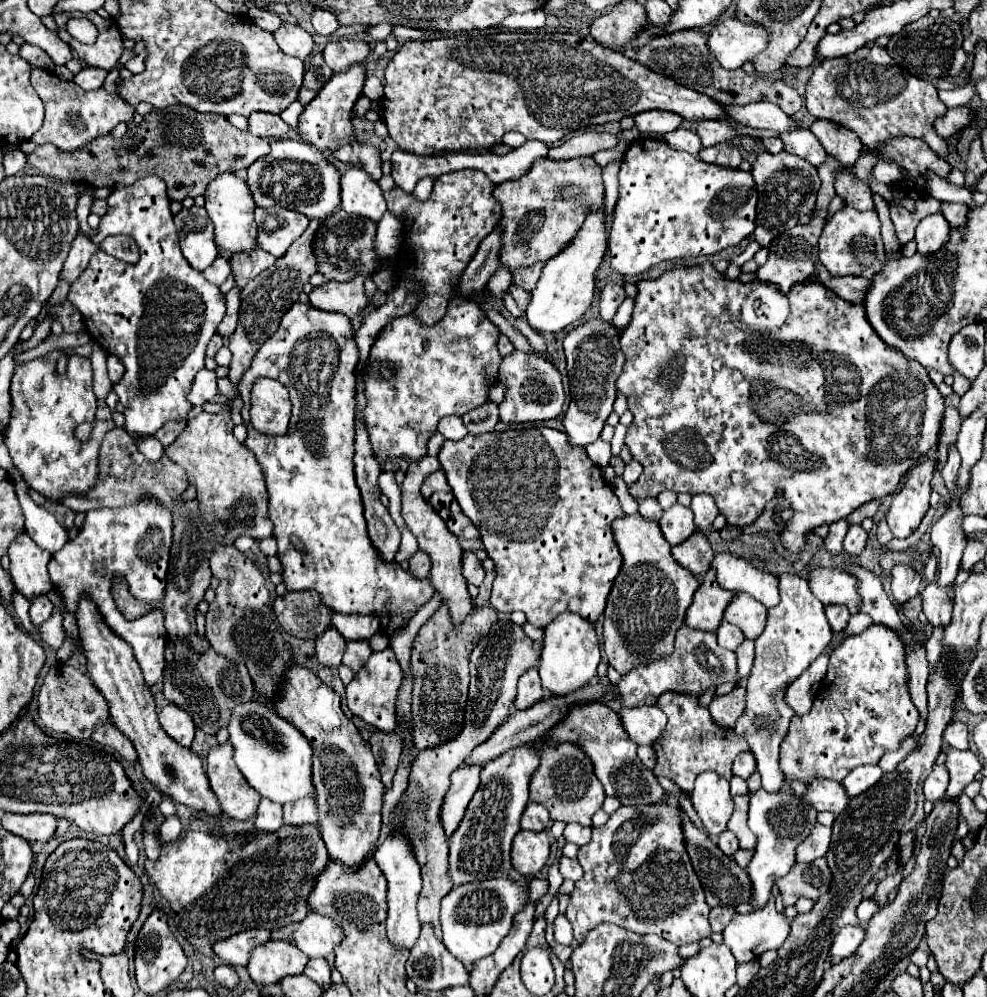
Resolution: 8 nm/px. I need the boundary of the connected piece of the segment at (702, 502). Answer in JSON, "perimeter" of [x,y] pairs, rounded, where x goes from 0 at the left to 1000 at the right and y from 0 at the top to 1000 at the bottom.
{"perimeter":[[[718,495],[702,497],[700,512],[702,512],[702,516],[704,516],[704,528],[706,528],[708,532],[720,530],[722,522],[724,522],[726,516],[728,516],[728,510],[726,510],[724,502],[722,502]]]}

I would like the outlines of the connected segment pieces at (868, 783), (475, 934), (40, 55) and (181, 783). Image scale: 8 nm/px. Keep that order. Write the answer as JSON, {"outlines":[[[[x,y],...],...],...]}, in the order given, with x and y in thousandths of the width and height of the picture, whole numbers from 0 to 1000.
{"outlines":[[[[868,768],[868,772],[862,772],[856,778],[854,788],[860,800],[866,800],[874,796],[876,792],[880,792],[882,788],[887,788],[893,780],[895,780],[895,772],[891,768]]],[[[502,881],[491,885],[475,885],[475,889],[459,891],[447,905],[449,947],[453,949],[453,953],[471,969],[477,969],[483,963],[499,957],[506,945],[516,937],[520,921],[536,907],[534,889],[534,883]]],[[[23,44],[21,50],[19,50],[19,56],[23,60],[27,60],[35,68],[44,68],[44,70],[50,70],[50,72],[54,72],[54,68],[56,68],[56,64],[52,62],[52,58],[42,48],[37,48],[37,46]]],[[[82,604],[82,608],[78,610],[78,628],[82,628],[82,640],[86,640],[90,678],[110,704],[110,714],[117,728],[131,742],[135,742],[147,780],[155,784],[163,796],[169,796],[177,804],[183,804],[196,810],[198,814],[222,818],[224,812],[206,774],[204,760],[196,756],[194,750],[185,750],[183,746],[175,744],[161,728],[157,702],[145,684],[143,670],[139,668],[131,648],[127,648],[127,644],[123,644],[117,636],[110,636],[110,630],[106,628],[106,624],[102,624],[102,618],[98,616],[98,612],[94,612],[92,604]]]]}

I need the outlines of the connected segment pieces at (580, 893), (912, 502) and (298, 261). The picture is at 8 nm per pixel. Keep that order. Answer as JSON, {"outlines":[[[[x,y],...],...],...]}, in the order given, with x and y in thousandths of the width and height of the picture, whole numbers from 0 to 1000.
{"outlines":[[[[676,796],[676,802],[670,808],[629,808],[619,816],[615,826],[601,828],[601,841],[597,847],[587,851],[585,863],[593,877],[587,885],[583,885],[572,915],[581,929],[583,943],[589,945],[599,931],[611,925],[625,927],[645,937],[666,937],[686,949],[702,947],[720,939],[720,929],[716,923],[720,911],[714,905],[710,885],[698,865],[698,859],[694,857],[688,806],[680,796]]],[[[937,459],[923,473],[917,487],[905,499],[903,510],[899,514],[899,526],[907,540],[919,540],[929,532],[937,514],[941,512],[941,495],[943,495],[943,479],[947,473],[949,461]]],[[[315,221],[313,229],[305,235],[305,239],[301,239],[293,247],[289,257],[285,257],[275,269],[264,273],[258,281],[254,281],[246,289],[244,311],[242,311],[242,327],[232,337],[232,341],[234,341],[232,351],[236,353],[236,361],[234,361],[234,367],[232,367],[232,381],[234,381],[236,389],[242,387],[246,375],[252,371],[258,353],[266,347],[266,343],[273,337],[279,335],[287,315],[301,303],[301,299],[307,291],[307,285],[313,283],[313,277],[321,273],[321,263],[317,263],[317,253],[315,253],[315,241],[317,241],[317,235],[321,233],[323,225],[325,225],[323,221]]]]}

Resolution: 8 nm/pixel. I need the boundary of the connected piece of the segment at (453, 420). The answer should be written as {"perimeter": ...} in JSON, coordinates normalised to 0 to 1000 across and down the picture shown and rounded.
{"perimeter":[[[453,417],[445,423],[445,433],[453,439],[453,441],[467,441],[473,437],[471,425],[467,421],[467,417]]]}

